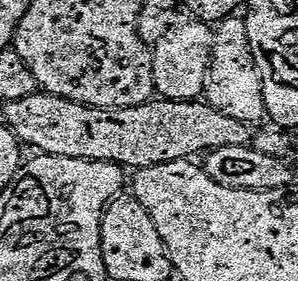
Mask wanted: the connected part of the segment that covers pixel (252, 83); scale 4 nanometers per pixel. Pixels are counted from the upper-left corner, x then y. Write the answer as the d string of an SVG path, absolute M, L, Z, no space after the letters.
M224 19L218 23L214 31L213 39L217 41L217 50L211 50L211 62L207 69L207 83L205 85L205 100L212 108L216 108L221 114L229 118L237 118L242 124L255 126L259 119L264 119L263 91L261 90L261 78L253 62L253 54L249 50L249 38L247 26L242 19Z

